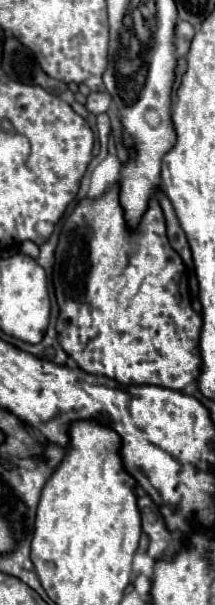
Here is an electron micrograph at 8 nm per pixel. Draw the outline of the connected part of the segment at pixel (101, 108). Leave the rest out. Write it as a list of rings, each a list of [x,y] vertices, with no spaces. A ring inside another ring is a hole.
[[[90,93],[88,95],[88,101],[86,101],[86,109],[94,115],[100,115],[100,113],[106,113],[110,105],[110,95],[108,93]]]

